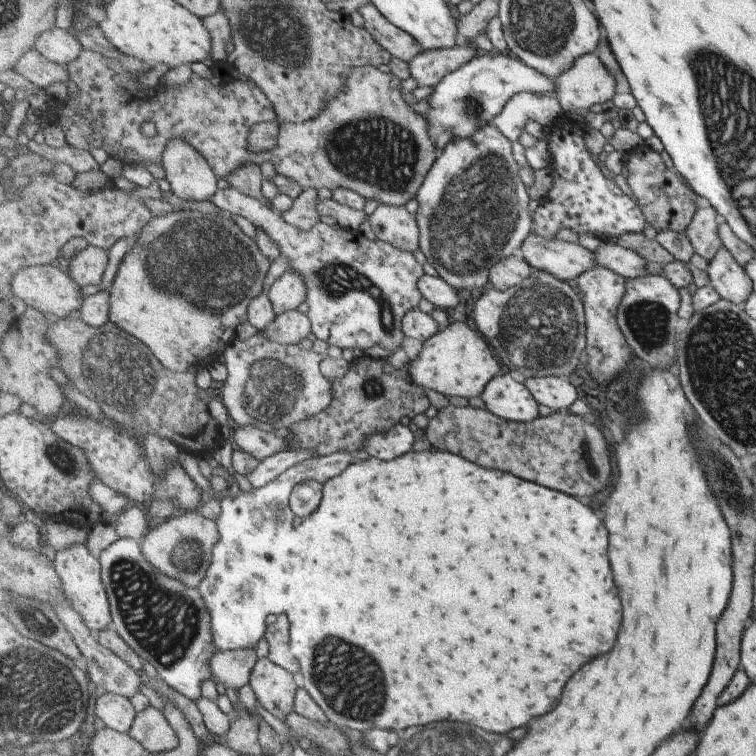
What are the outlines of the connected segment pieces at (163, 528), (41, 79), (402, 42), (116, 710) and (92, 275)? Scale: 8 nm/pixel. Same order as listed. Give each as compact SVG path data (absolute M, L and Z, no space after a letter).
M187 510L153 528L139 542L141 553L157 571L168 578L182 581L185 587L193 589L198 588L205 579L212 560L212 549L219 540L216 520L209 520L198 511Z
M36 49L28 51L19 58L16 70L19 75L44 89L53 82L61 81L67 84L66 80L73 79L66 66L49 61Z
M371 2L358 9L364 19L366 30L374 40L393 57L410 64L424 49L411 34L392 24Z
M100 692L95 704L95 714L106 727L128 734L136 720L135 706L129 698Z
M90 246L69 262L69 274L81 287L96 285L103 280L103 274L109 266L109 254L103 248Z

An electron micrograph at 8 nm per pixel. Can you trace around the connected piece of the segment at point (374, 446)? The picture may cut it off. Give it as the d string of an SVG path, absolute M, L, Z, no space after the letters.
M397 424L385 433L378 433L366 441L365 450L372 457L391 461L413 450L413 432L407 426Z

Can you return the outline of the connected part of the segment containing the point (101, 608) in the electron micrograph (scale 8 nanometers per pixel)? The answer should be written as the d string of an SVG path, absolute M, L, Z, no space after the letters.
M75 544L68 550L57 553L54 564L64 587L64 596L70 601L70 606L83 618L91 632L99 635L105 631L114 621L108 593L102 580L100 560L93 556L86 544Z

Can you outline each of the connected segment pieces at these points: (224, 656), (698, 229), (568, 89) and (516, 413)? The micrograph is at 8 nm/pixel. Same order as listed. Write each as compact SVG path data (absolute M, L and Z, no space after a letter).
M253 649L215 653L209 662L212 679L216 685L220 683L225 688L237 690L250 682L257 662Z
M710 205L708 208L699 208L692 224L686 231L692 246L697 254L711 261L723 248L720 238L720 224L722 219L717 210Z
M591 53L582 55L570 70L555 78L555 82L553 95L559 100L562 110L566 113L581 114L583 117L589 112L588 110L593 104L610 107L612 99L619 92L615 78L602 64L599 56Z
M505 370L502 376L497 376L492 383L484 389L482 400L485 402L486 409L501 419L515 423L529 423L536 420L541 412L540 402L528 390L528 386L523 384L522 378Z

